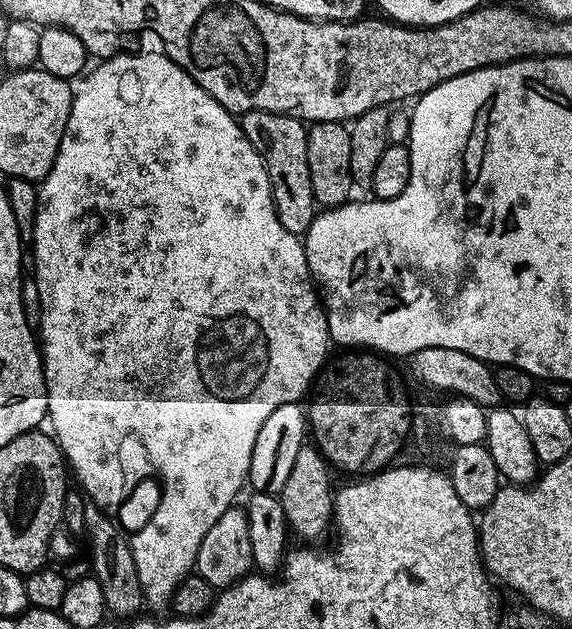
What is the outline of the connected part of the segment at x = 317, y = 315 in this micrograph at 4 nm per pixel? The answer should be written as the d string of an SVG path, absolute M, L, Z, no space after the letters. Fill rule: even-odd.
M126 52L98 61L96 65L97 67L93 71L90 69L76 83L73 91L73 103L71 104L71 116L67 116L67 128L63 132L63 140L59 144L59 152L55 156L55 164L46 178L41 179L37 192L37 211L35 212L35 228L33 229L33 240L31 243L31 249L33 249L33 270L31 270L31 276L37 281L39 304L41 305L39 349L45 368L45 387L47 388L47 404L49 405L47 422L48 425L53 425L51 433L57 439L58 446L61 447L61 453L65 456L72 477L73 474L77 477L78 484L89 493L87 495L88 501L93 502L102 512L113 512L116 506L123 505L125 498L132 496L133 489L144 478L149 478L152 474L158 474L161 477L161 499L158 500L157 507L153 510L153 515L134 534L131 534L129 547L135 556L135 569L139 571L139 584L141 585L144 601L148 605L150 602L153 606L168 607L172 603L175 588L179 588L181 581L197 565L199 544L203 544L203 536L207 536L211 524L215 524L215 520L219 520L219 516L223 516L223 512L227 512L229 507L238 501L237 493L240 492L241 485L243 487L246 485L249 477L251 452L255 452L255 439L259 436L259 428L263 428L263 420L267 420L267 416L271 416L271 412L275 412L275 408L279 408L283 404L300 403L302 401L301 397L306 397L307 391L314 385L315 379L326 365L327 359L330 357L330 355L328 356L329 346L331 347L329 317L325 314L322 299L319 297L318 287L314 283L313 271L309 269L307 264L305 243L298 235L287 232L287 228L283 228L283 224L279 224L277 210L273 207L273 193L271 192L271 184L267 176L265 161L261 159L259 152L251 144L251 140L247 140L240 121L235 117L233 111L223 108L223 104L219 104L205 89L199 84L195 84L195 80L191 75L183 68L179 68L179 64L171 61L166 54Z

